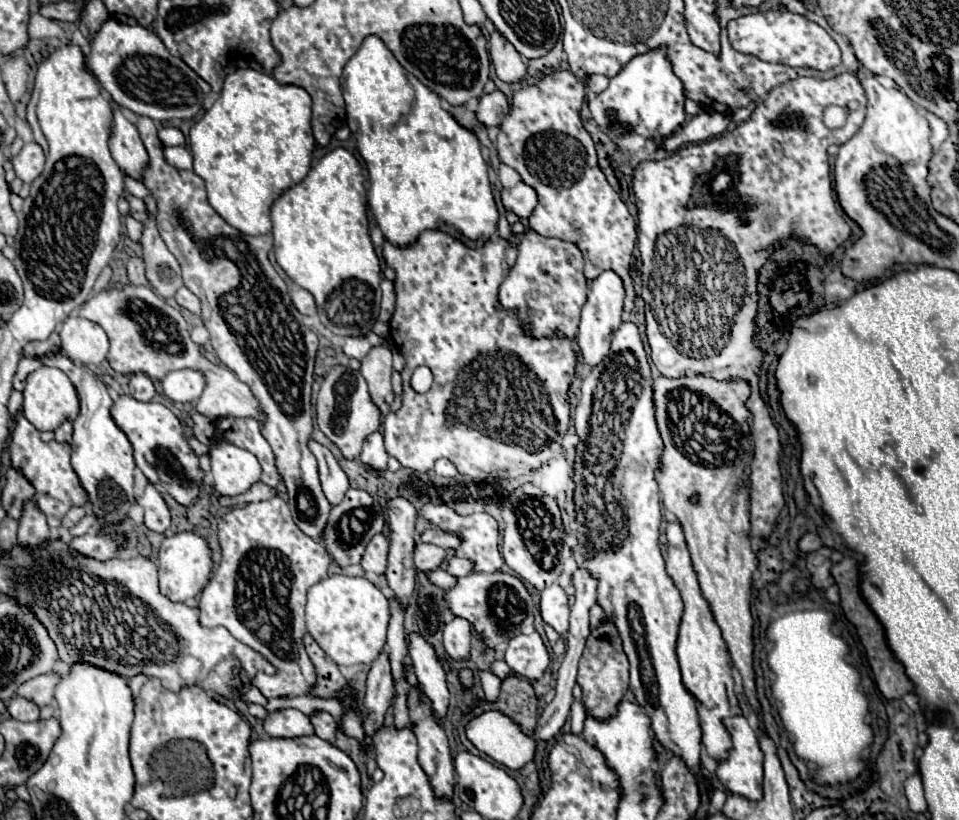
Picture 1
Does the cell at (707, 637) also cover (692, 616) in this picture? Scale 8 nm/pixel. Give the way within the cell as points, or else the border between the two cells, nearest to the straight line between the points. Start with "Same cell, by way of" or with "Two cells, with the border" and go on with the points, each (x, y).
Same cell, by way of (702, 636)

